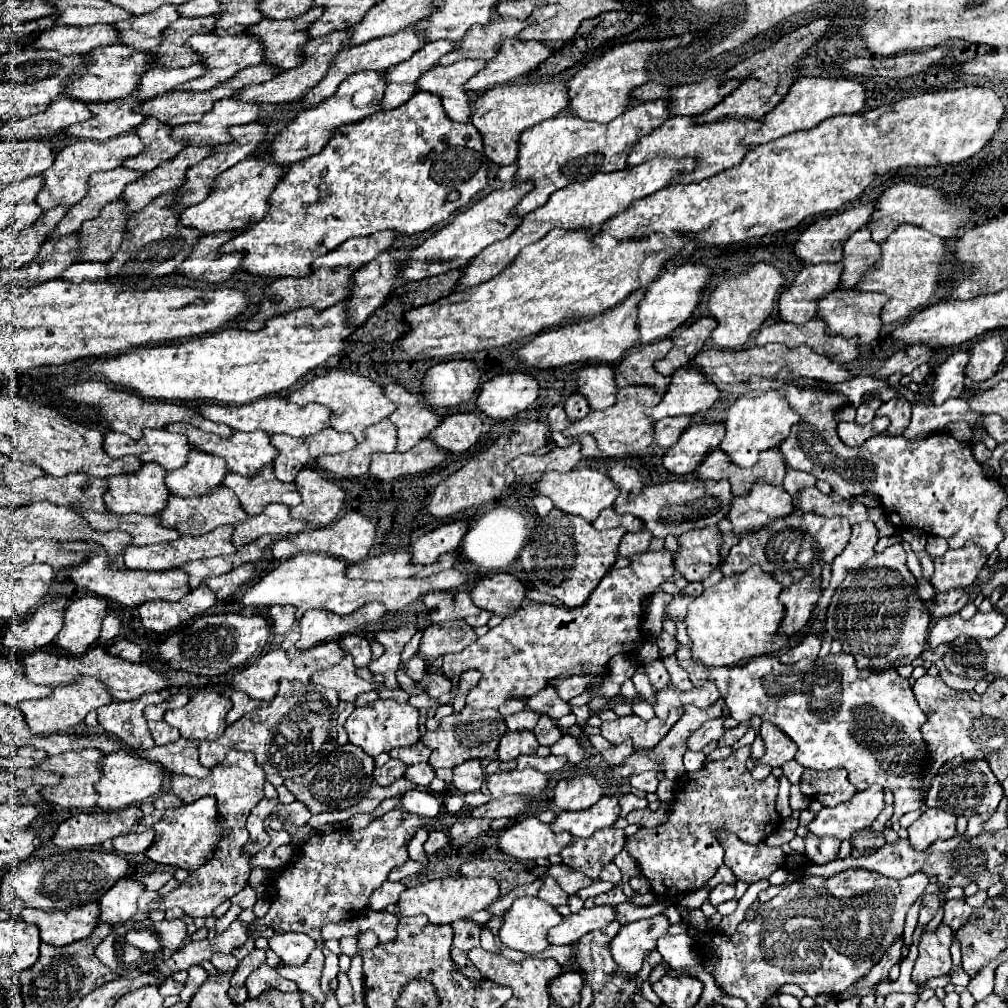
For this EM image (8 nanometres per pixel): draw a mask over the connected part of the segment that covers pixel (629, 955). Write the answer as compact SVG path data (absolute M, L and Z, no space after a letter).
M654 915L648 919L622 925L620 933L612 939L610 951L618 963L618 971L638 973L646 953L656 949L656 941L668 935L670 921L666 915Z

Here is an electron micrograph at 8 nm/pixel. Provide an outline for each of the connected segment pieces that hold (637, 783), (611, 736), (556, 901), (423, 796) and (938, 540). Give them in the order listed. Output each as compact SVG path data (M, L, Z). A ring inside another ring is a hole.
M647 771L644 773L633 775L629 781L633 788L644 791L645 793L656 792L659 780L655 771ZM654 787L654 789L652 789Z
M682 707L680 709L672 709L666 719L654 717L650 721L644 721L638 715L626 715L626 717L618 717L616 721L602 723L600 725L600 733L612 745L622 743L624 739L630 737L634 741L634 747L652 749L668 733L668 727L672 727L672 723L676 723L676 719L680 719L680 715L682 715Z
M544 875L544 885L542 885L538 897L548 901L554 907L560 907L560 905L568 905L570 895L566 891L562 891L562 887L554 879L548 879L548 875Z
M426 789L406 791L402 795L400 803L404 805L404 809L408 813L414 813L414 815L420 815L420 817L436 817L438 811L440 811L438 799L430 791L426 791Z
M930 535L928 537L928 545L926 545L926 551L932 555L932 557L940 557L948 551L948 541L944 537L938 537L938 535Z

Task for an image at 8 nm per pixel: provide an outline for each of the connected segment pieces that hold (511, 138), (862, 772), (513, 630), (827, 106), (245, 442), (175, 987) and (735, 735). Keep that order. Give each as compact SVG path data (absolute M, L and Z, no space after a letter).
M566 81L498 85L494 89L488 89L480 99L476 99L472 111L472 123L484 135L484 151L488 159L496 165L512 165L518 159L518 141L522 131L538 125L548 117L560 115L564 109L568 109L568 105L570 97Z
M678 645L676 649L678 665L688 671L692 683L700 687L706 679L714 679L721 697L724 696L728 707L754 707L754 713L766 721L774 721L796 745L796 761L814 771L826 769L846 769L856 789L866 789L868 785L882 785L890 789L894 796L892 823L896 823L904 813L920 809L924 793L918 785L918 775L922 771L924 761L924 745L920 735L920 725L926 719L922 709L914 699L914 691L910 683L896 673L894 667L884 671L874 669L858 669L852 655L846 653L828 653L826 659L800 659L798 663L784 665L776 655L760 655L744 665L734 667L704 667L698 659L692 657L692 651L686 645Z
M666 549L658 551L658 553L646 551L646 553L632 557L632 563L628 567L614 569L612 573L608 573L598 583L598 587L592 591L590 601L578 609L564 611L550 603L536 603L536 601L524 599L516 613L504 617L504 621L498 627L490 629L484 637L478 637L478 641L472 643L472 647L466 647L460 653L446 655L444 657L444 675L456 677L456 675L462 675L466 669L478 669L482 673L482 679L466 697L466 705L472 709L488 709L488 707L498 709L512 697L518 697L518 695L532 697L538 691L542 691L560 673L602 675L610 657L614 657L618 653L629 654L639 651L642 646L640 645L640 637L642 637L640 623L644 617L644 609L640 603L644 597L652 597L652 593L656 589L660 589L660 583L664 583L672 575L674 575L674 559Z
M800 77L792 85L786 99L782 99L782 103L764 117L764 125L758 131L744 137L744 145L764 145L764 143L770 143L778 137L784 137L788 133L794 133L800 129L812 129L820 121L834 117L838 113L860 113L864 109L864 105L866 105L866 87L854 79Z
M170 423L170 425L166 425L166 431L170 431L170 433L184 433L188 437L190 447L226 459L228 469L234 471L234 473L240 473L244 477L254 475L256 471L260 471L260 467L272 463L274 457L278 455L276 447L270 443L268 433L264 433L264 431L252 431L252 433L234 431L230 437L220 437L220 435L214 435L214 433L204 433L202 429L196 429L192 425L188 425L188 423Z
M166 979L164 985L160 985L160 995L168 997L168 995L180 995L180 991L184 989L184 983L178 983L174 979Z
M740 723L740 725L734 727L734 729L726 729L726 733L724 733L722 739L718 741L718 745L720 745L720 747L724 747L724 745L726 745L726 747L732 747L746 731L748 731L748 725L746 725L746 723Z

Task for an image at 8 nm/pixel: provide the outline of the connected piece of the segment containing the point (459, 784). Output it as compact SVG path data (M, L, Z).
M472 759L472 761L466 761L458 767L452 769L454 771L454 779L452 783L456 785L458 791L478 791L482 781L484 781L484 769L482 769L482 763Z

